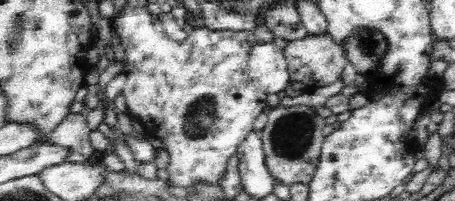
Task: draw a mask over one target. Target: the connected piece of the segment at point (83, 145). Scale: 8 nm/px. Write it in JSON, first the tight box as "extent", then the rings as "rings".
{"extent":[48,113,97,156],"rings":[[[70,113],[68,118],[53,133],[48,139],[48,143],[61,145],[63,147],[70,147],[84,156],[91,156],[97,152],[89,142],[89,133],[91,129],[87,124],[87,115],[85,113],[76,114]]]}

